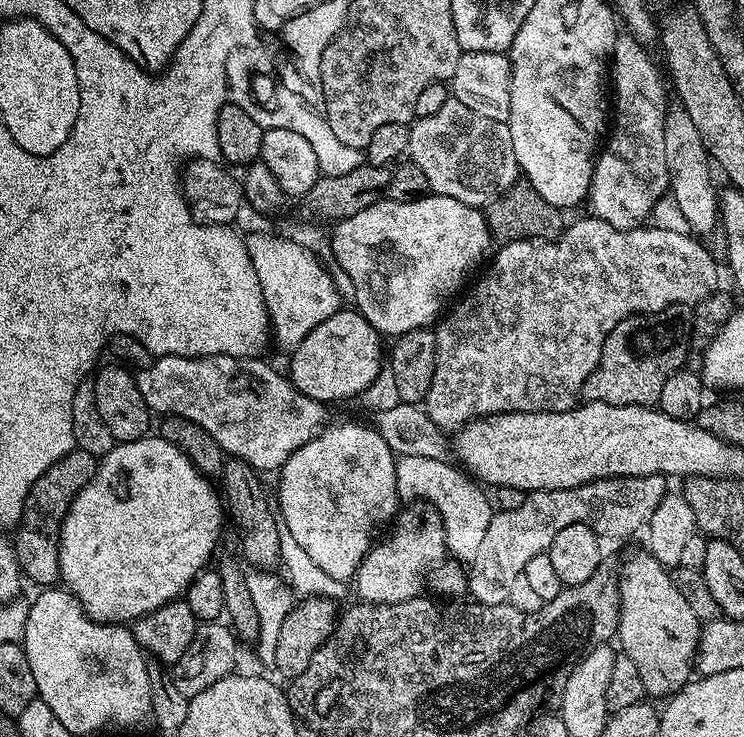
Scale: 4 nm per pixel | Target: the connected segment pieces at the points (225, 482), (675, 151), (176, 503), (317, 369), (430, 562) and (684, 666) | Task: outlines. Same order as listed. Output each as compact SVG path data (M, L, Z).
M229 457L223 466L220 486L229 515L238 519L242 534L240 544L245 556L243 559L246 562L248 560L252 564L251 567L268 570L276 566L274 564L280 556L282 550L280 532L282 536L282 530L273 505L271 508L259 479L261 480L261 477L256 469L250 467L244 460Z
M672 106L664 114L664 149L666 150L666 170L670 185L671 199L676 201L678 210L682 210L682 218L686 218L689 229L693 233L708 232L717 227L720 217L718 203L718 187L712 181L713 165L706 149L702 146L702 138L698 138L698 129L690 122L690 114L679 106Z
M149 434L140 440L126 440L113 443L112 448L105 456L99 457L96 472L92 481L76 495L66 518L60 527L60 580L63 587L72 593L75 600L84 607L84 612L91 620L97 620L103 624L124 624L138 619L140 616L150 614L161 608L166 602L179 600L188 591L190 582L199 572L205 571L220 544L220 535L224 532L224 518L226 508L222 503L221 493L217 485L207 476L200 475L199 470L170 442L166 442L159 434Z
M351 311L330 314L326 322L314 326L298 347L291 349L292 361L288 364L286 375L302 394L325 402L348 400L351 396L352 399L358 398L385 367L386 344L383 344L385 341L381 333L360 311Z
M417 500L399 509L395 517L396 529L389 540L373 543L358 566L354 577L356 592L365 604L397 604L413 600L426 588L426 580L420 575L435 569L445 559L447 534L438 510L424 500Z
M647 550L632 552L625 558L624 564L619 565L620 570L620 627L618 629L618 648L623 655L634 662L638 675L642 677L642 686L645 693L651 696L664 696L671 698L693 679L694 665L696 663L696 647L700 641L702 622L690 610L686 598L678 594L673 573L658 562Z

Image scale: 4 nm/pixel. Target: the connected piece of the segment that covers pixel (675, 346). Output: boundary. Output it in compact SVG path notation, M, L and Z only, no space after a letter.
M687 304L666 306L666 310L657 312L641 312L618 322L606 338L598 366L590 378L586 378L583 399L614 406L659 405L666 378L685 367L691 334L692 310Z

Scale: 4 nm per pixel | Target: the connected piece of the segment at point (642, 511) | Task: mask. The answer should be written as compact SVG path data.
M615 476L592 480L570 490L527 493L518 510L497 511L471 563L467 565L468 592L478 604L507 604L510 585L522 575L526 562L547 552L554 534L566 526L585 524L608 540L624 540L643 529L666 495L663 476Z

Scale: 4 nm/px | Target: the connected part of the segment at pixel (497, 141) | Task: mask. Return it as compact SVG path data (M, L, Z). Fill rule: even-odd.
M449 98L436 113L413 119L408 133L410 142L407 159L416 164L422 174L426 174L428 187L435 195L458 198L458 202L466 202L466 206L483 209L490 201L510 190L521 175L518 162L514 158L514 142L510 142L507 123L494 118L482 118L482 114L474 114L470 106L462 106L462 102L454 98Z

